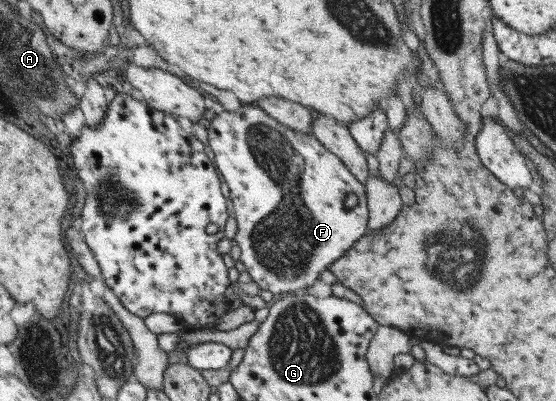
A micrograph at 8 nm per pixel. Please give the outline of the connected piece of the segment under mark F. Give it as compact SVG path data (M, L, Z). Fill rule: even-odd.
M243 104L235 112L223 111L215 114L207 129L207 145L213 152L215 167L221 175L221 179L227 184L229 199L233 205L233 217L236 221L236 234L231 240L239 247L239 261L245 267L250 280L257 285L259 290L269 291L274 297L285 295L291 291L306 290L319 278L319 273L328 269L328 265L339 259L354 243L367 231L368 207L364 186L359 180L347 171L347 168L333 155L329 153L310 133L299 133L287 129L269 117L255 104Z

